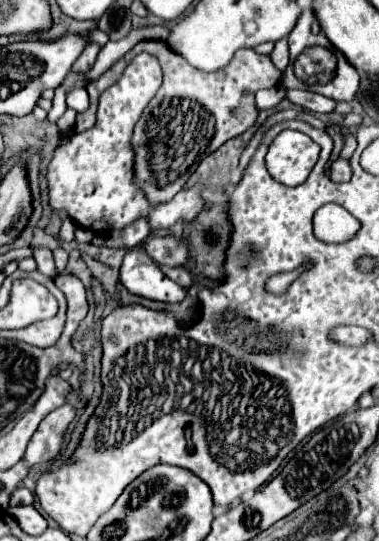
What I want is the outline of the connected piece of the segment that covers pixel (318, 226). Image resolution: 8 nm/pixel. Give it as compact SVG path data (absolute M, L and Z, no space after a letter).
M335 203L317 209L313 217L313 233L323 243L345 243L357 235L359 227L361 223Z

